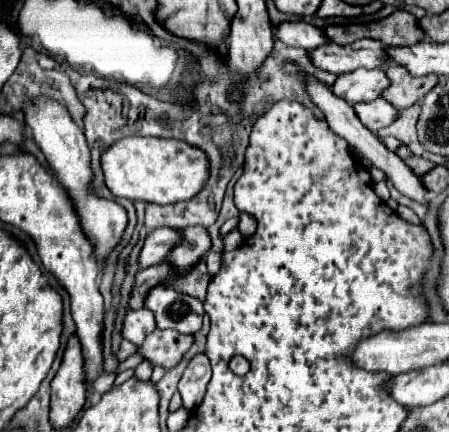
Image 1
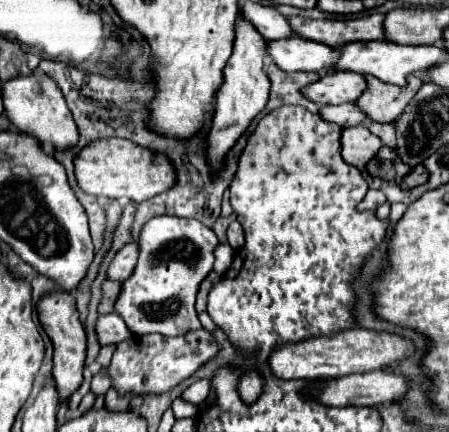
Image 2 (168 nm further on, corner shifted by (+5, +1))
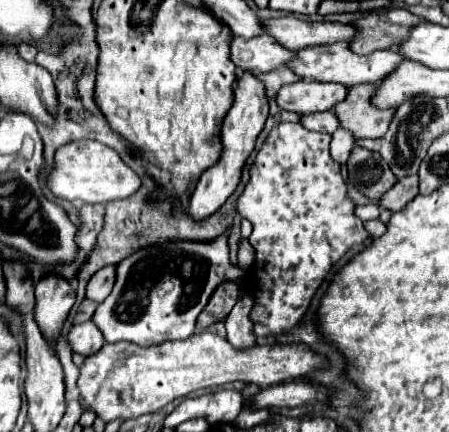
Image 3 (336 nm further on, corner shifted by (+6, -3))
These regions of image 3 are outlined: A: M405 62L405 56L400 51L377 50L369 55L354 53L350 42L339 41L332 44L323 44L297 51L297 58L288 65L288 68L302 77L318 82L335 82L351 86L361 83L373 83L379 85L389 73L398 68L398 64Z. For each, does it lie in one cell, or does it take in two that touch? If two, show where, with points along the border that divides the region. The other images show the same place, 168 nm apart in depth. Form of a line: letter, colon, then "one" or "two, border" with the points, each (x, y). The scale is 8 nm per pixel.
A: one

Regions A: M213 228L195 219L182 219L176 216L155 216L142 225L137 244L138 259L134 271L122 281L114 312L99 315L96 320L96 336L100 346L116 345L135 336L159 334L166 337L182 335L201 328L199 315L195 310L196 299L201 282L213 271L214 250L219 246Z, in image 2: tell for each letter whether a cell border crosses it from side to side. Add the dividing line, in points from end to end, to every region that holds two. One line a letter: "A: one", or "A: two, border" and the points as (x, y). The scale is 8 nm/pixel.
A: two, border (113, 312), (124, 322), (132, 335)

